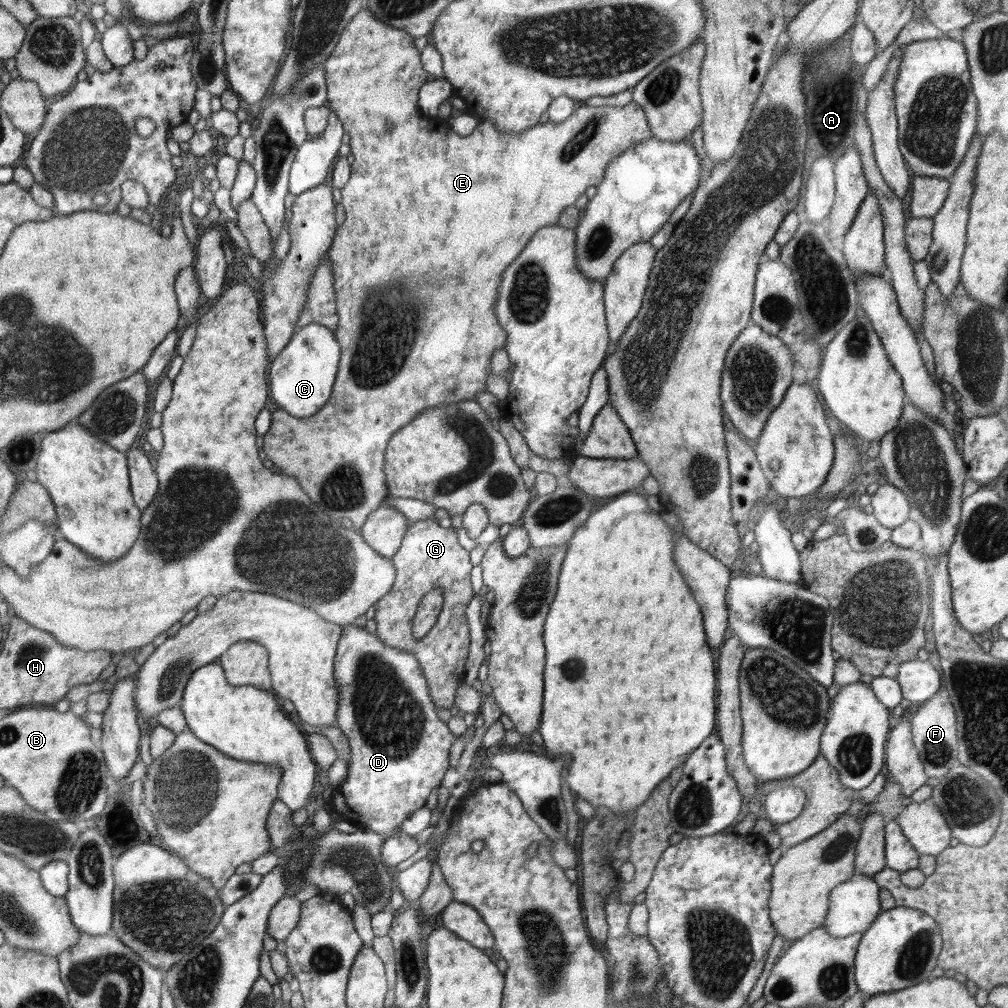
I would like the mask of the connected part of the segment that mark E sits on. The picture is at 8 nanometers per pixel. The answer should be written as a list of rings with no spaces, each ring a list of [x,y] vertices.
[[[360,10],[360,14],[356,14],[354,18],[344,27],[332,54],[328,55],[328,58],[323,62],[325,68],[325,79],[327,84],[327,107],[330,110],[334,111],[337,114],[337,117],[342,121],[343,131],[348,133],[350,136],[350,148],[352,156],[354,156],[354,162],[351,165],[351,175],[348,179],[348,182],[344,185],[344,188],[341,190],[341,205],[345,210],[345,221],[337,227],[336,234],[333,238],[333,243],[329,248],[328,254],[331,262],[331,267],[333,270],[334,277],[334,294],[336,302],[336,316],[338,316],[338,327],[334,332],[337,342],[341,347],[341,358],[339,361],[339,367],[337,370],[336,383],[333,385],[333,389],[328,399],[328,402],[324,406],[313,414],[313,416],[307,418],[295,418],[288,414],[284,409],[277,408],[274,412],[271,412],[272,415],[272,425],[270,430],[264,435],[263,450],[266,452],[267,459],[272,462],[273,466],[278,466],[281,472],[288,474],[288,476],[294,476],[294,479],[300,482],[302,490],[310,496],[310,500],[322,510],[326,512],[328,516],[331,516],[333,519],[341,520],[342,518],[349,518],[352,521],[353,528],[356,528],[358,532],[362,528],[362,525],[365,523],[365,520],[368,518],[368,515],[376,510],[389,496],[387,489],[387,482],[385,479],[385,472],[383,469],[384,459],[385,459],[385,450],[386,444],[388,444],[388,438],[392,434],[396,433],[396,430],[400,430],[404,426],[407,426],[412,419],[418,416],[417,414],[420,410],[431,409],[432,407],[455,403],[463,400],[474,399],[476,394],[479,392],[486,391],[486,380],[488,376],[492,375],[491,370],[491,358],[495,354],[496,350],[504,349],[506,346],[506,333],[500,324],[498,323],[498,318],[496,317],[496,296],[498,296],[498,284],[500,284],[500,274],[506,270],[506,267],[509,264],[516,260],[516,257],[524,250],[524,247],[528,244],[528,241],[532,238],[532,235],[540,230],[543,226],[554,225],[557,220],[560,218],[560,213],[567,207],[572,206],[586,192],[588,186],[598,186],[600,182],[604,180],[605,168],[608,166],[608,163],[615,157],[620,156],[625,150],[628,150],[631,146],[634,146],[637,142],[642,142],[644,139],[652,138],[653,134],[650,130],[649,124],[647,123],[647,116],[645,112],[633,101],[624,107],[608,107],[606,105],[602,107],[594,106],[582,106],[575,110],[564,122],[553,123],[548,120],[543,120],[538,124],[532,126],[531,129],[519,132],[519,133],[500,133],[498,134],[497,128],[488,120],[480,120],[476,128],[472,131],[472,134],[468,136],[460,136],[457,132],[452,132],[453,128],[450,128],[448,124],[436,123],[436,120],[433,118],[428,118],[420,112],[417,97],[420,87],[426,81],[430,80],[431,76],[423,69],[421,60],[420,60],[420,51],[414,46],[414,39],[408,32],[404,29],[399,29],[387,24],[380,22],[375,16],[372,16],[368,10]]]

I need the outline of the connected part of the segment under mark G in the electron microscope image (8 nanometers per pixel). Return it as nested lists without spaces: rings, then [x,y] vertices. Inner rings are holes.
[[[434,519],[415,521],[413,526],[407,528],[400,548],[391,559],[396,571],[392,588],[380,598],[370,614],[377,624],[376,635],[386,646],[406,650],[418,660],[429,695],[438,709],[453,707],[456,689],[465,680],[470,644],[465,610],[476,594],[471,585],[473,565],[469,553],[458,543],[453,527],[443,528]],[[435,588],[442,591],[443,607],[430,631],[421,639],[415,639],[412,620],[416,608],[422,597]]]

